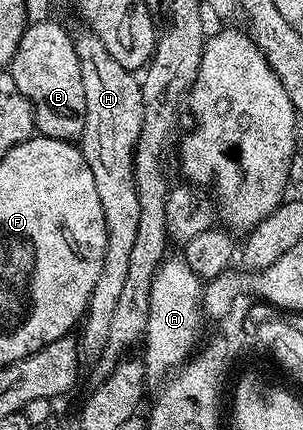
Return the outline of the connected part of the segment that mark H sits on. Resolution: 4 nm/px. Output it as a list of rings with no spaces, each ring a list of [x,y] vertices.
[[[89,29],[83,32],[83,35],[73,36],[76,57],[80,61],[80,77],[84,81],[84,129],[80,146],[88,169],[92,169],[92,181],[96,181],[96,193],[100,193],[100,205],[104,209],[106,256],[100,277],[96,277],[96,289],[92,289],[92,297],[80,323],[80,347],[85,354],[87,351],[91,357],[97,357],[105,349],[108,333],[112,329],[112,313],[116,313],[116,301],[120,301],[120,292],[124,290],[124,277],[128,277],[128,257],[132,257],[136,225],[140,225],[140,201],[134,184],[134,147],[138,144],[142,128],[142,85],[135,72],[124,69],[124,65],[120,65],[120,61],[116,61],[116,57],[104,49],[104,41],[100,41],[98,35]]]

